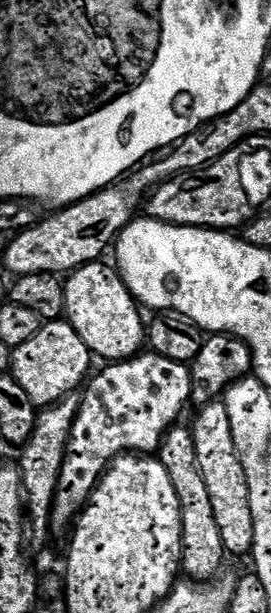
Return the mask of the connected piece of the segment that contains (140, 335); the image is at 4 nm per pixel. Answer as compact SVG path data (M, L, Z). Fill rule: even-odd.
M105 262L95 264L85 264L82 268L68 273L65 280L65 314L64 319L87 342L89 351L94 357L105 359L105 362L116 362L118 360L132 360L146 347L147 344L147 324L141 321L142 309L137 300L131 294L129 287L123 282L121 273L116 267L105 265Z

